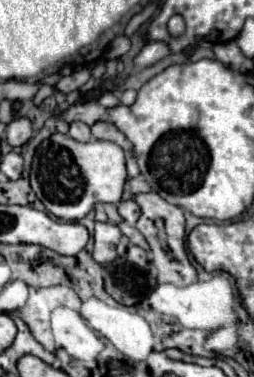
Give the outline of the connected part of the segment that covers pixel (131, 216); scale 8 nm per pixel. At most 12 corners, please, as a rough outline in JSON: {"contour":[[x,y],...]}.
{"contour":[[134,199],[118,203],[122,219],[134,225],[140,207]]}

